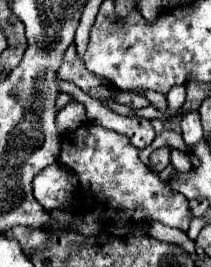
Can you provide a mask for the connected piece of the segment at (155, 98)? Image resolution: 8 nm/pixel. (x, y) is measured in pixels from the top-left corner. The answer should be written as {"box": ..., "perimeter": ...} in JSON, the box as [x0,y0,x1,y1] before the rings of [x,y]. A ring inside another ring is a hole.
{"box":[144,91,168,113],"perimeter":[[[146,91],[144,93],[146,95],[146,99],[160,111],[160,113],[168,113],[168,101],[166,101],[166,97],[164,95],[160,95],[160,93],[154,93],[154,91]]]}

